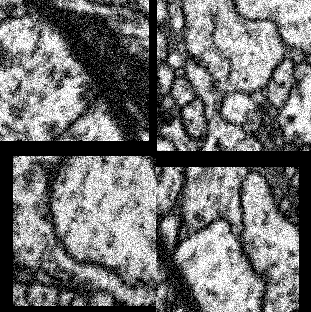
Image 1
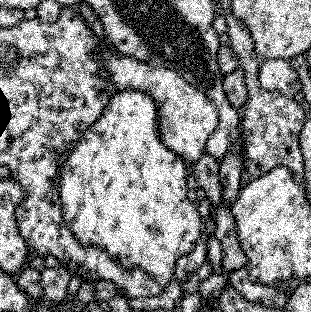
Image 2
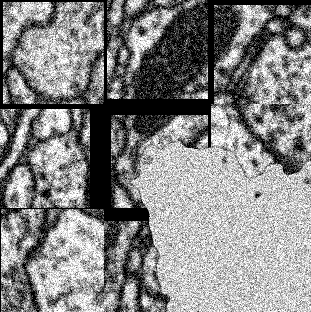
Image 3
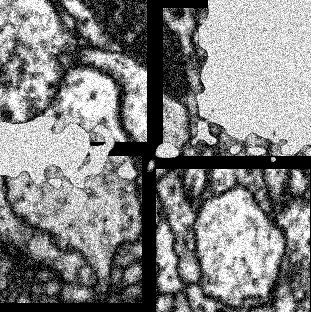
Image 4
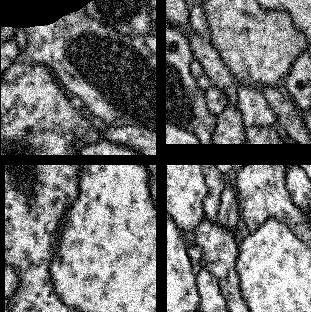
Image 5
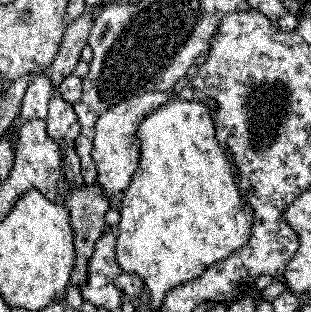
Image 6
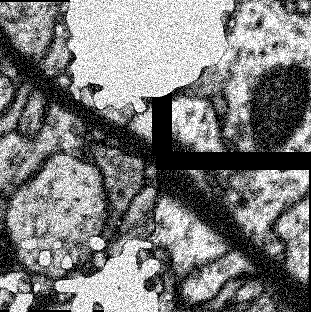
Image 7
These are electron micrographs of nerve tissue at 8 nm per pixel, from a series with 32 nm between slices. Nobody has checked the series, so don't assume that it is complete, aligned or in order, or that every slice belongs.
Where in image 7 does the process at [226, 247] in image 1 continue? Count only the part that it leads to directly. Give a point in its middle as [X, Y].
[54, 218]

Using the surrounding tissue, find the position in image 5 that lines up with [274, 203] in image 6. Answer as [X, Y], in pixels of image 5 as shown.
[28, 266]

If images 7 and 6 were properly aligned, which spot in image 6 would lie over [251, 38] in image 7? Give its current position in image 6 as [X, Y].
[239, 48]

